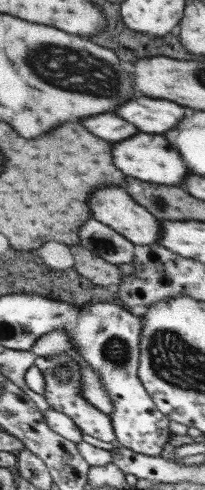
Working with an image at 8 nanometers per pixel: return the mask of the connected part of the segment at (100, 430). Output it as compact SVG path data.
M62 353L49 357L36 357L34 365L36 365L44 375L45 392L43 395L46 402L49 404L50 409L57 410L70 417L83 434L89 434L101 441L116 442L117 438L114 432L114 427L112 426L111 416L98 410L93 404L90 404L88 400L86 400L86 397L81 393L82 374L74 374L70 380L67 380L67 382L59 380L59 378L55 376L54 371L58 367L64 365L79 370L78 363L76 363L69 354Z

